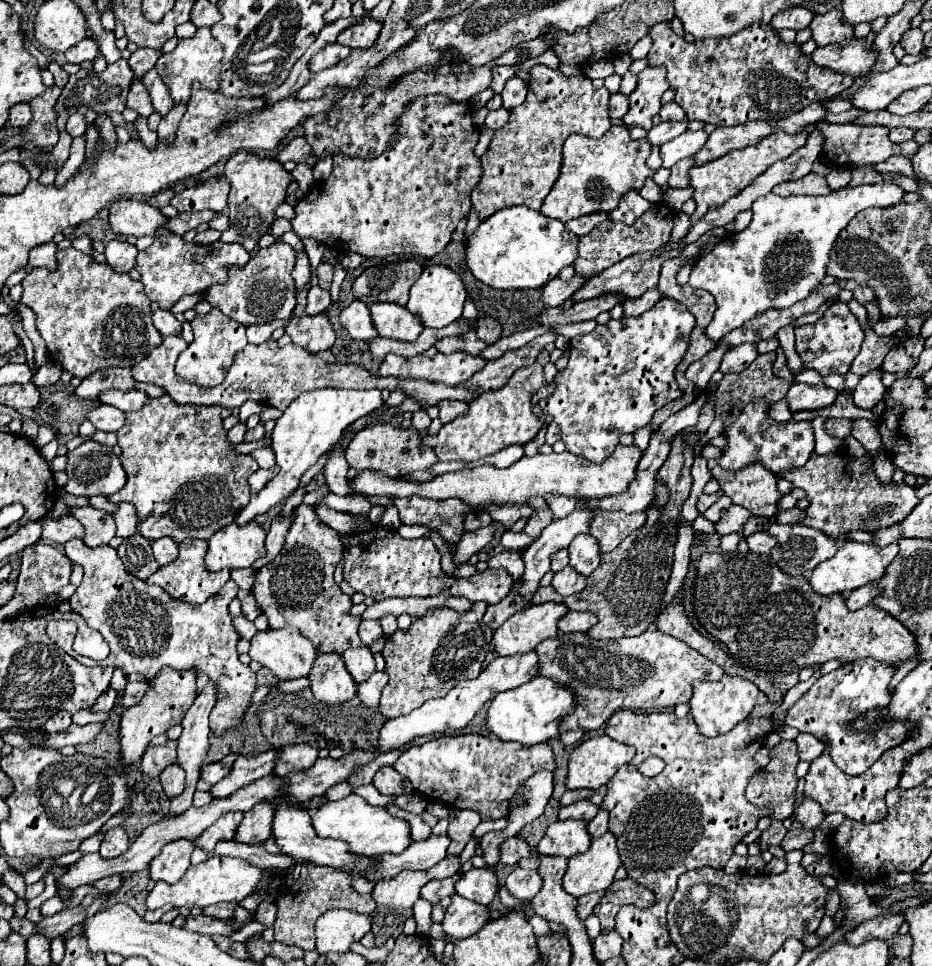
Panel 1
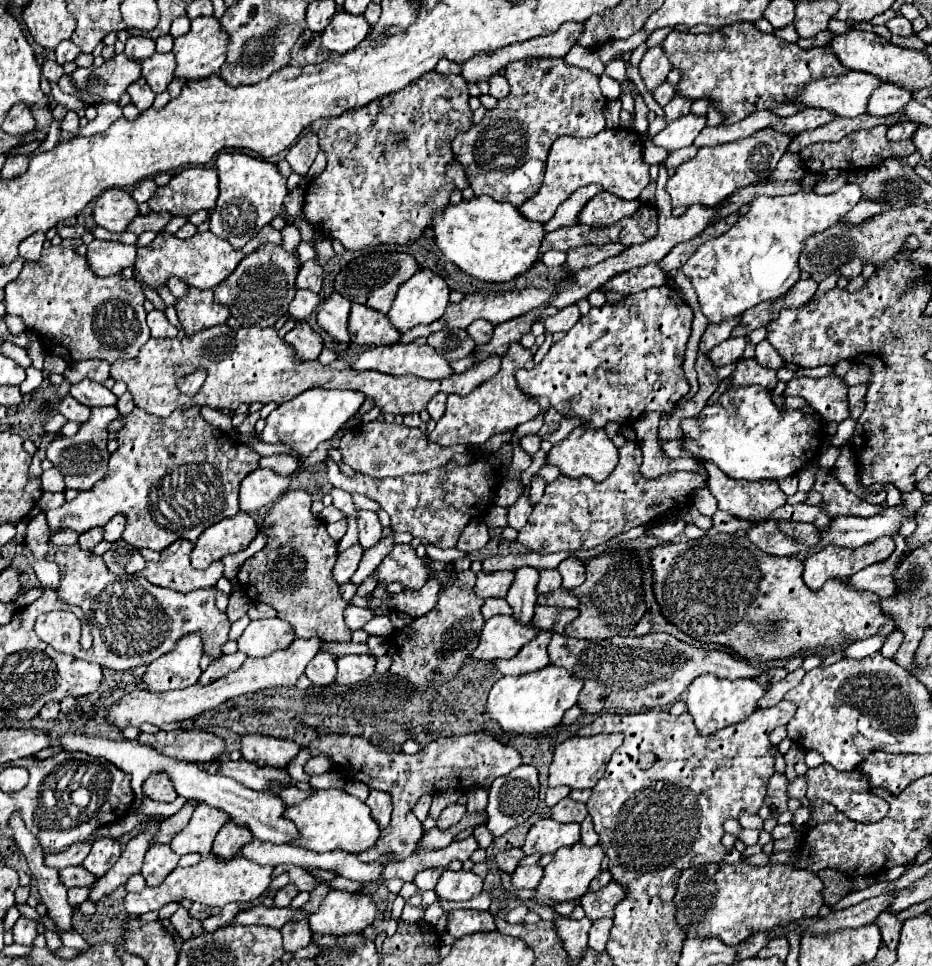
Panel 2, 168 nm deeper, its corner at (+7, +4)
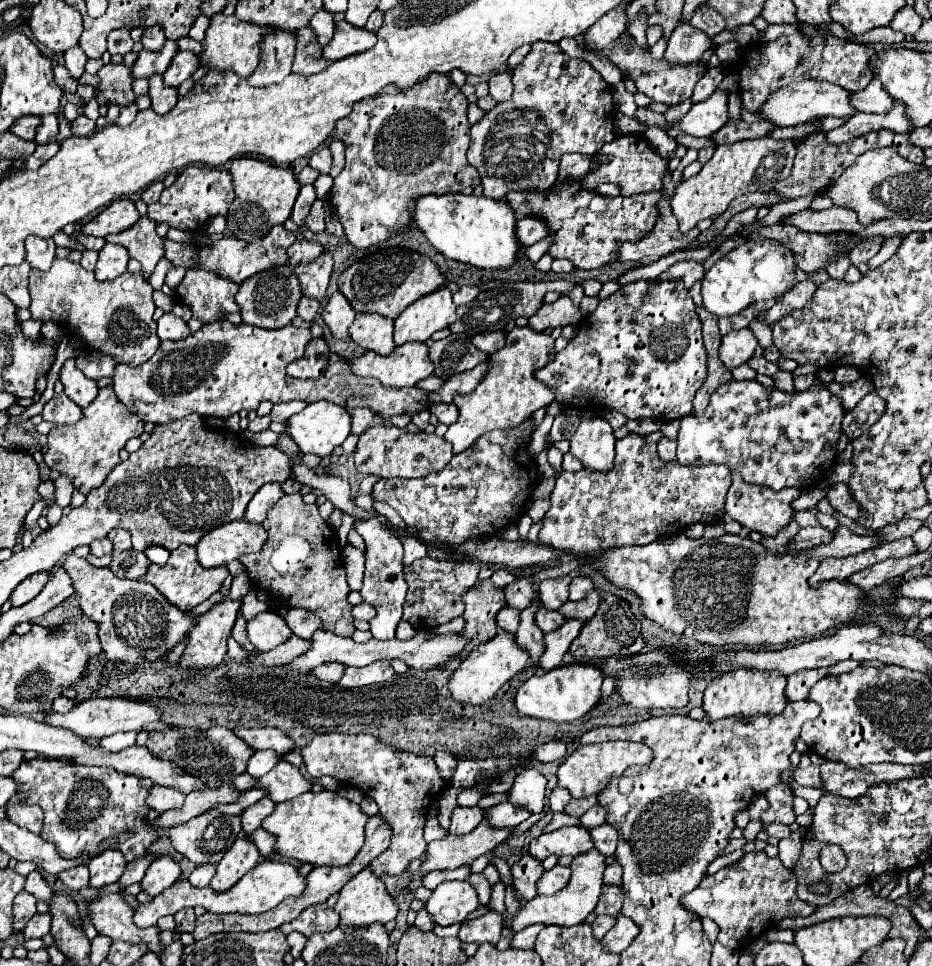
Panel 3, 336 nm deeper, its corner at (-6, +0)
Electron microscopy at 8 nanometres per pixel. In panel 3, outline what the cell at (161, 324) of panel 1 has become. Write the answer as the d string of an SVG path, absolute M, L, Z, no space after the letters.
M163 314L157 322L157 334L159 334L159 340L181 340L181 338L187 338L191 332L183 318L175 314Z

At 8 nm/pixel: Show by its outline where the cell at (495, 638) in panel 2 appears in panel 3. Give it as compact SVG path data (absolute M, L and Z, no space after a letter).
M499 632L493 640L489 640L487 644L477 646L465 660L461 660L459 668L451 674L447 686L451 692L451 698L463 704L487 704L489 700L493 700L499 692L499 688L509 682L517 672L521 672L527 664L529 656L525 650L521 650L515 642L515 636L509 632Z

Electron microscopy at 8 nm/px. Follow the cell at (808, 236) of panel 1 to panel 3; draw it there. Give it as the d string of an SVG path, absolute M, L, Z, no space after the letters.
M745 242L743 248L731 250L725 258L717 260L701 282L703 308L715 316L733 316L753 302L779 298L795 286L795 260L777 242Z

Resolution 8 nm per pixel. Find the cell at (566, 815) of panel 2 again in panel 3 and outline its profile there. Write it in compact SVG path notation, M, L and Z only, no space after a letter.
M595 804L591 810L587 810L587 812L581 816L581 824L583 824L587 830L605 824L605 810L603 810L599 804Z

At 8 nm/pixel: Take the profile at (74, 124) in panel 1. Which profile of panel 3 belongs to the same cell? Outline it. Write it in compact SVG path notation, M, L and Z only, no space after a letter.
M79 116L77 120L71 122L71 132L75 136L89 136L95 132L95 122L89 120L87 116Z

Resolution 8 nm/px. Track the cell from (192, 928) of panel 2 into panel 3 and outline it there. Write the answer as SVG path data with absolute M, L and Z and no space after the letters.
M193 908L179 910L179 912L175 914L175 922L177 922L179 932L193 932L193 928L195 928L195 914L193 914Z

